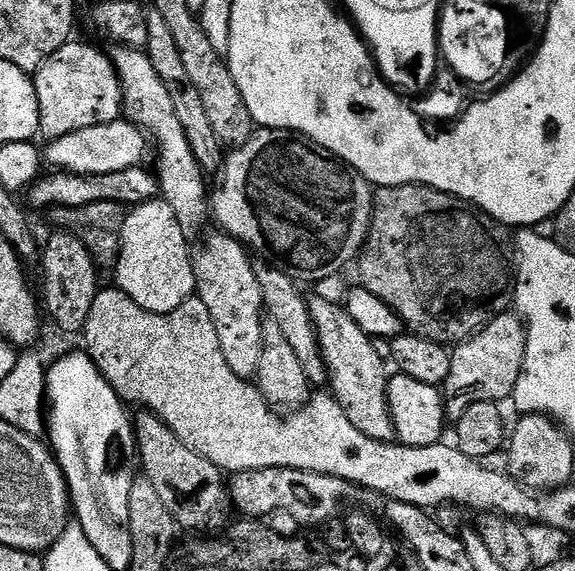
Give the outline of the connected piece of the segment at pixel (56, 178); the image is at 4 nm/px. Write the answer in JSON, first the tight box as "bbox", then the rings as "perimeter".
{"bbox":[27,165,161,208],"perimeter":[[[143,165],[124,168],[122,171],[109,172],[106,175],[76,175],[65,172],[52,172],[47,176],[41,176],[32,183],[27,191],[27,205],[44,206],[43,208],[55,208],[58,206],[81,206],[82,204],[94,204],[95,202],[117,202],[125,208],[141,206],[147,202],[157,201],[161,197],[159,181],[151,169],[144,170]]]}

